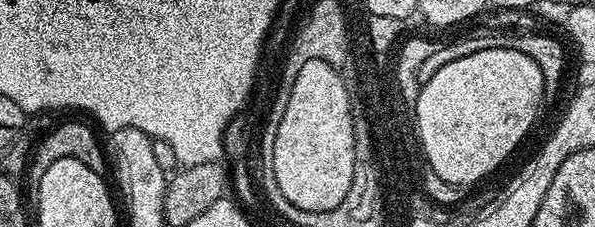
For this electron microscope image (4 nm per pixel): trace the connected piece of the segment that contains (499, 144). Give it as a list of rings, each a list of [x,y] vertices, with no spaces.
[[[483,49],[443,65],[422,82],[418,93],[416,128],[424,162],[444,182],[456,185],[479,182],[524,141],[525,134],[537,119],[541,99],[545,98],[545,82],[543,73],[539,73],[539,65],[515,49]]]

